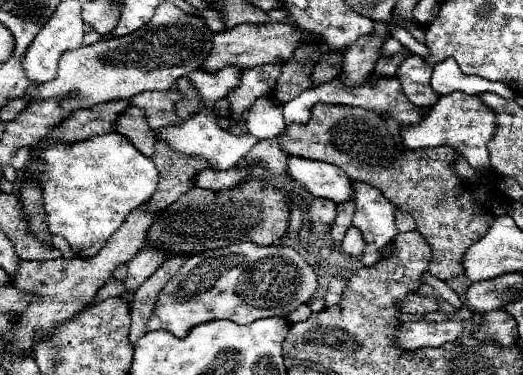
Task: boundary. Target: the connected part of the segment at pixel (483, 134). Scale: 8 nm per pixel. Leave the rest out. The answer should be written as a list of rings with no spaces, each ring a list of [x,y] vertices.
[[[451,93],[451,95],[439,97],[439,101],[429,109],[429,113],[421,119],[421,123],[417,123],[415,127],[403,127],[401,135],[409,149],[451,145],[469,161],[471,167],[489,169],[487,143],[493,139],[495,127],[497,127],[495,113],[477,95]]]

